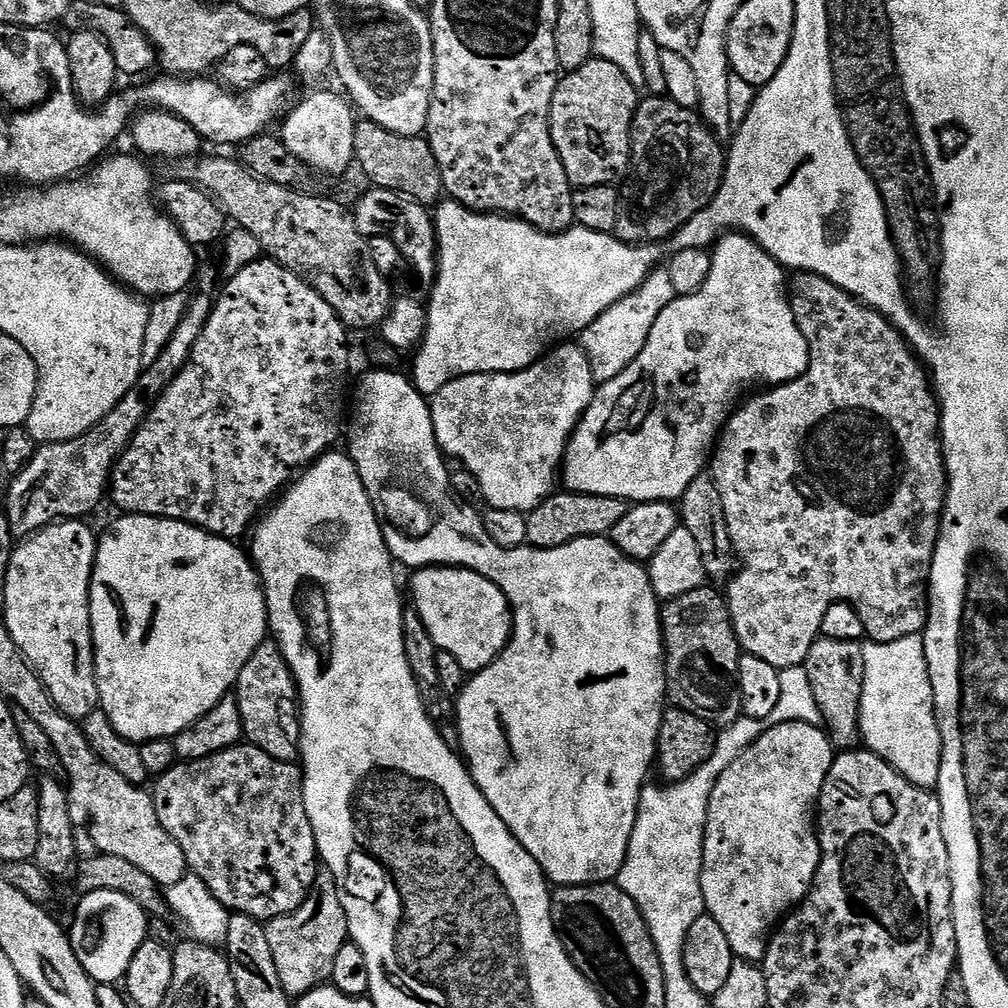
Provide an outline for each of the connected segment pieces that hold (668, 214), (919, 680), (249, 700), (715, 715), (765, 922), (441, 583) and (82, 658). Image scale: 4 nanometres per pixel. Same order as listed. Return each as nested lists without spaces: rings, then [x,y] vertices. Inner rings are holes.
[[[645,95],[636,105],[636,116],[632,119],[632,163],[630,171],[622,181],[623,196],[620,202],[620,217],[616,223],[616,231],[614,233],[617,240],[621,240],[623,244],[651,244],[653,242],[667,241],[668,237],[675,234],[682,225],[690,218],[694,218],[694,214],[698,214],[705,206],[715,198],[716,192],[720,189],[720,183],[724,180],[724,165],[726,163],[725,145],[720,145],[717,133],[713,132],[703,119],[693,109],[686,106],[678,106],[678,102],[668,99],[667,95],[653,96]]]
[[[923,635],[898,642],[863,645],[864,685],[860,734],[867,751],[881,756],[916,788],[935,789],[942,762],[942,738],[934,710],[934,690],[926,666]]]
[[[265,639],[264,643],[250,654],[250,662],[242,666],[242,674],[238,674],[234,695],[238,702],[238,710],[242,714],[244,740],[258,750],[270,754],[270,758],[278,758],[289,762],[295,761],[300,755],[300,702],[296,694],[296,679],[292,677],[290,666],[275,639]]]
[[[711,587],[690,590],[690,594],[667,601],[660,609],[666,696],[675,707],[713,726],[727,726],[742,715],[740,688],[736,684],[742,649],[734,634],[725,597]]]
[[[815,723],[772,724],[723,771],[711,792],[700,881],[707,915],[718,922],[736,958],[763,961],[770,933],[781,923],[785,913],[812,889],[812,879],[820,865],[814,809],[833,759],[834,745],[823,727]]]
[[[418,568],[411,573],[411,607],[422,618],[437,649],[458,658],[465,673],[475,674],[490,666],[512,638],[512,610],[508,600],[482,574],[468,568]]]
[[[77,518],[50,524],[48,527],[43,528],[41,532],[36,532],[13,547],[10,566],[6,574],[6,606],[2,610],[2,616],[4,616],[4,620],[2,620],[3,627],[8,629],[10,638],[16,644],[16,649],[24,655],[24,659],[27,660],[29,666],[36,671],[36,677],[43,682],[45,690],[48,691],[50,698],[54,702],[54,706],[58,706],[58,710],[64,716],[69,716],[71,720],[77,722],[83,722],[86,718],[86,714],[90,714],[94,711],[100,702],[98,682],[96,681],[96,652],[92,649],[92,611],[90,610],[92,567],[96,561],[98,536],[97,533],[92,533],[84,523],[85,521],[83,519]]]

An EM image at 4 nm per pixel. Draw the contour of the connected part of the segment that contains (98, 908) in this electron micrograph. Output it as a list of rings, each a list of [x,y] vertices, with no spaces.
[[[98,890],[97,892],[86,892],[79,897],[80,905],[76,908],[76,921],[70,924],[70,939],[86,974],[96,984],[116,984],[123,981],[128,974],[128,967],[144,941],[148,939],[147,924],[149,915],[126,894],[118,894],[114,890]]]

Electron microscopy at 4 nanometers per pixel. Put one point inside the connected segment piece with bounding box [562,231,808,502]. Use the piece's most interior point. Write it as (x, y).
(645, 435)

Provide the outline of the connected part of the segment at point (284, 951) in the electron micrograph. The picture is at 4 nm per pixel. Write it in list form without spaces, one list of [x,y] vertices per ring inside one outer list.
[[[327,870],[317,871],[312,892],[290,914],[264,924],[266,942],[270,942],[270,954],[274,954],[274,966],[278,966],[278,982],[290,998],[299,998],[316,988],[327,985],[332,979],[334,958],[338,950],[349,943],[348,919],[334,874]]]

